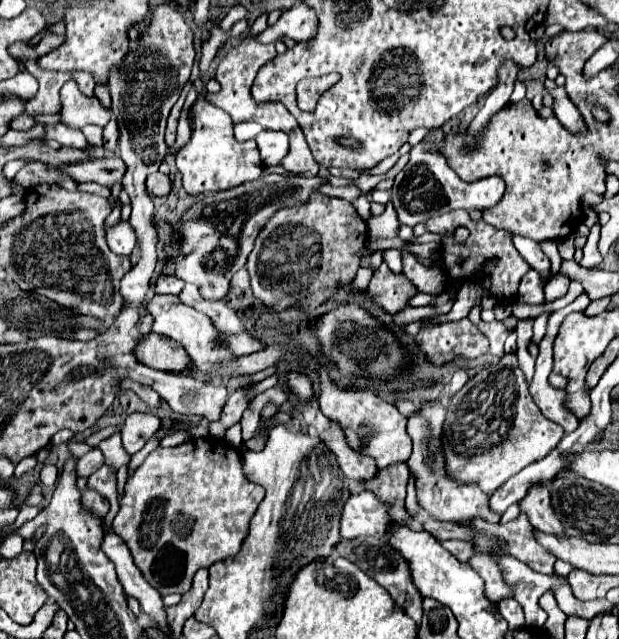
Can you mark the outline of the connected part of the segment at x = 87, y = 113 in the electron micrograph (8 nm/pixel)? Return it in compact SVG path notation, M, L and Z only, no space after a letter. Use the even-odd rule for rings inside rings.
M68 81L60 89L60 101L62 101L62 109L58 115L62 121L66 121L64 125L68 127L82 129L88 123L104 127L110 121L110 113L104 107L100 111L100 101L96 97L82 95L76 81Z

